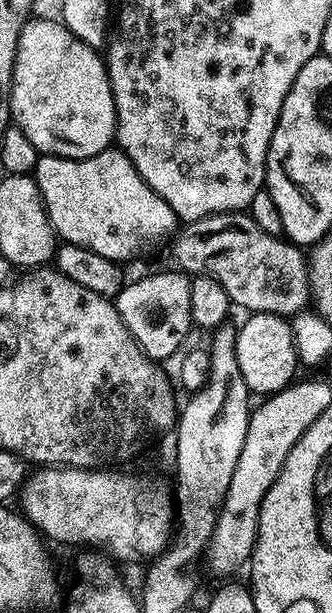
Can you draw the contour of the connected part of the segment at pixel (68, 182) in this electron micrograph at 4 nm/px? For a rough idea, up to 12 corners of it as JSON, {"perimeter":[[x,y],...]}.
{"perimeter":[[120,149],[42,155],[59,240],[115,261],[180,223]]}

